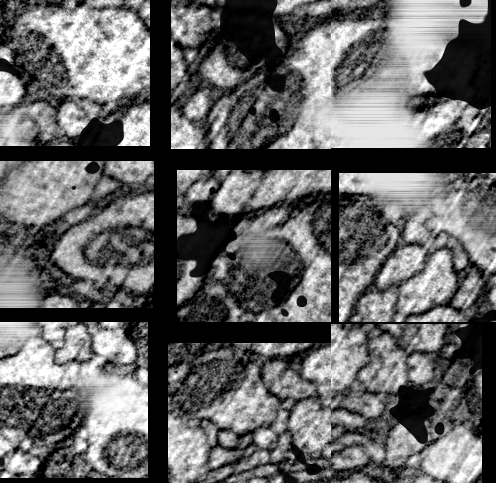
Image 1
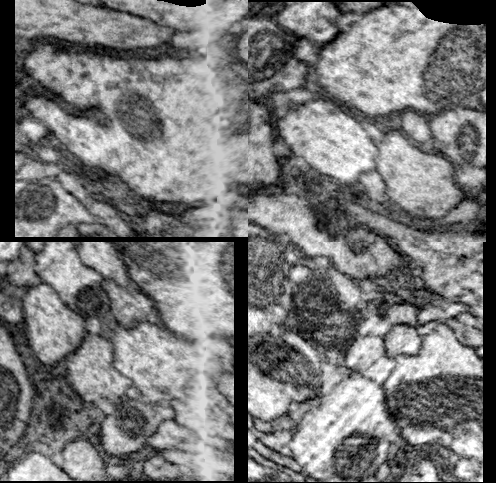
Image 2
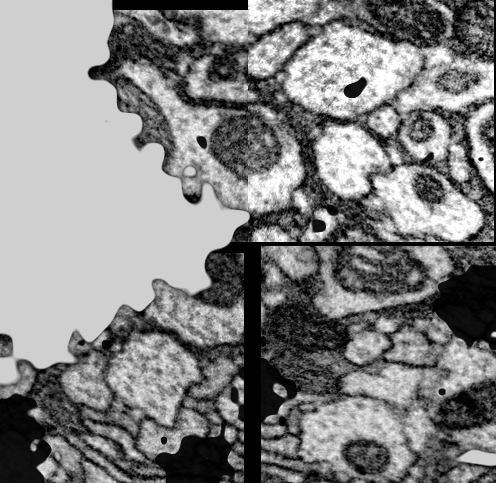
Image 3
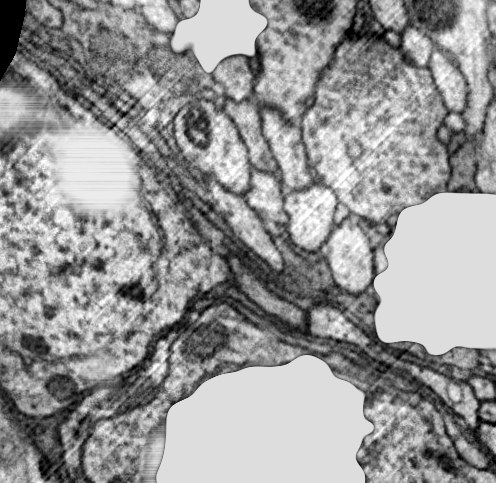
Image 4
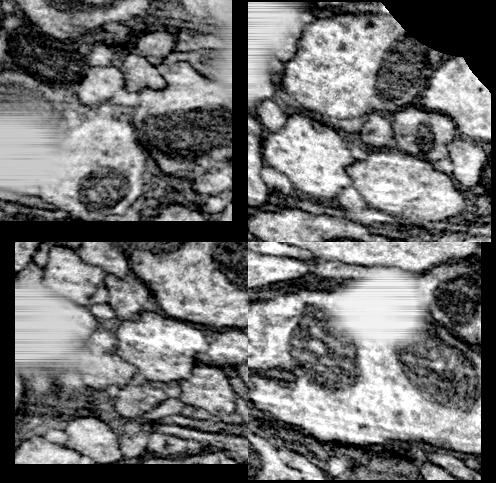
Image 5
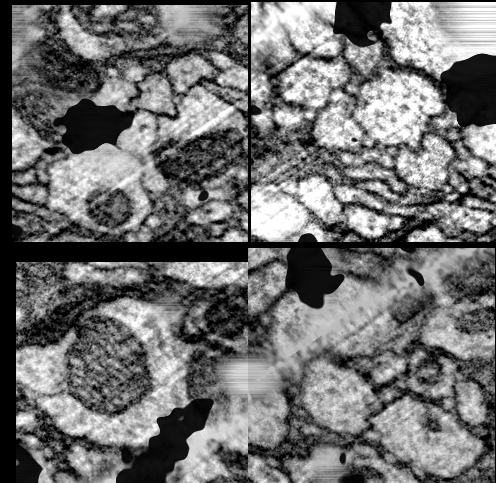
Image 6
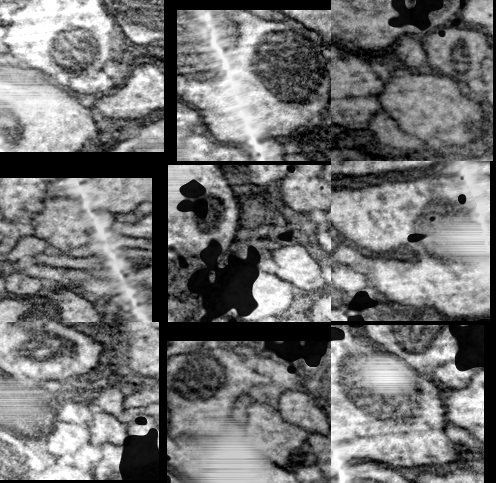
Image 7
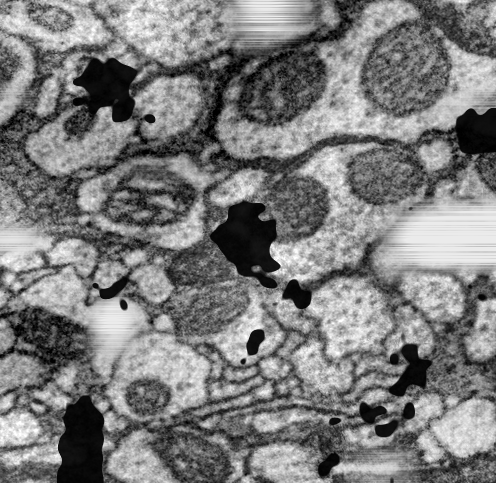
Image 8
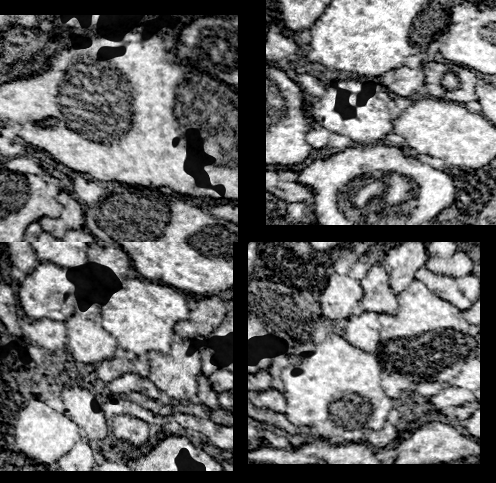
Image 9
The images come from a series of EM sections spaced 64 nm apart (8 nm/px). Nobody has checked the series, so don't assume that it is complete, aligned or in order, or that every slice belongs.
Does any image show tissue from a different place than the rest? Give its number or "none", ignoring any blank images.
4

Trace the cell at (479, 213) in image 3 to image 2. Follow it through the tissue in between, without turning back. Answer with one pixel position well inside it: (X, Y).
(419, 183)

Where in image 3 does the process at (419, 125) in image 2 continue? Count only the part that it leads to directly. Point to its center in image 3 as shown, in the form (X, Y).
(386, 122)

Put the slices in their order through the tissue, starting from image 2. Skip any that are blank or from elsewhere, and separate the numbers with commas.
2, 7, 5, 1, 9, 6, 8, 3

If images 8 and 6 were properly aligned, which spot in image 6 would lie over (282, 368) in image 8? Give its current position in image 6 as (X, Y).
(465, 169)

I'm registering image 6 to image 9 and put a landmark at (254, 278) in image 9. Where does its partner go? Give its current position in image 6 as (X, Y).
(21, 77)

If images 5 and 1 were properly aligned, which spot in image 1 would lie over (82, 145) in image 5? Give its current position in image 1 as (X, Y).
(143, 398)

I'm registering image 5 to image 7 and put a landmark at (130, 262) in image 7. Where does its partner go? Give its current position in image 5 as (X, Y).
(2, 210)

